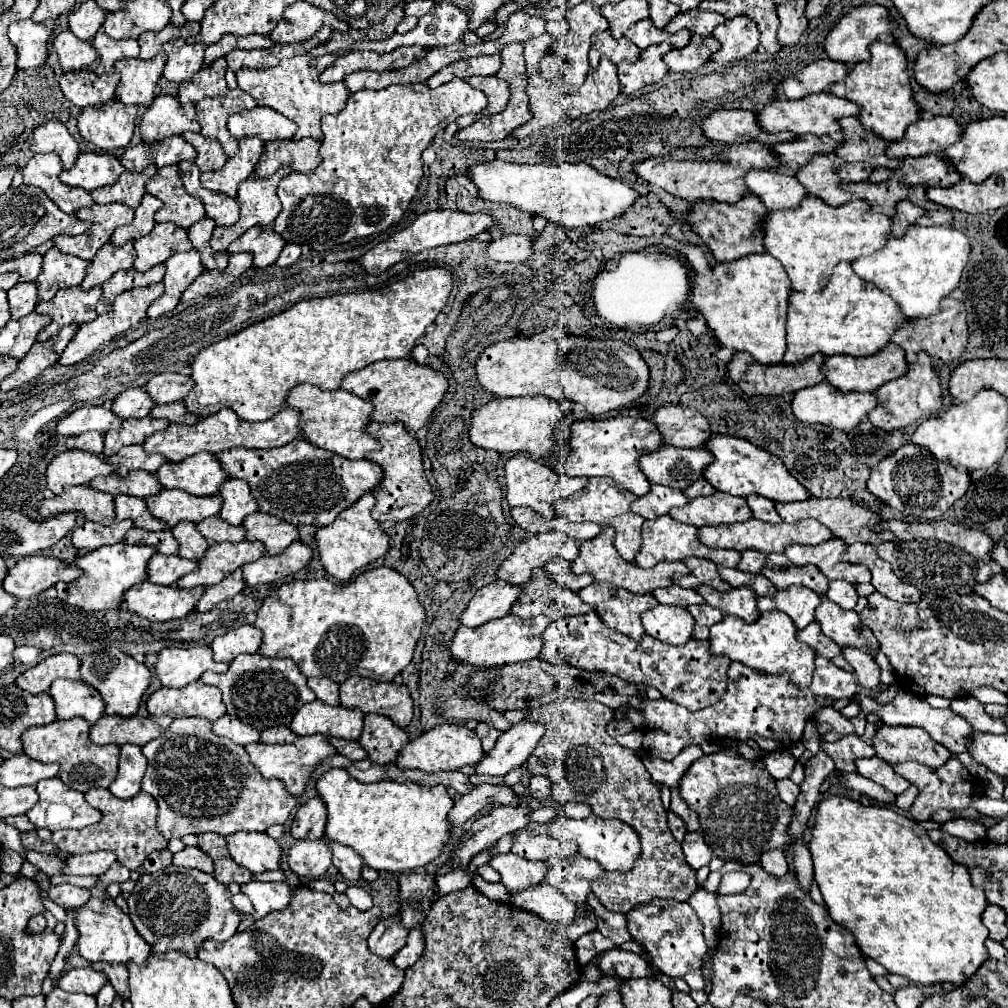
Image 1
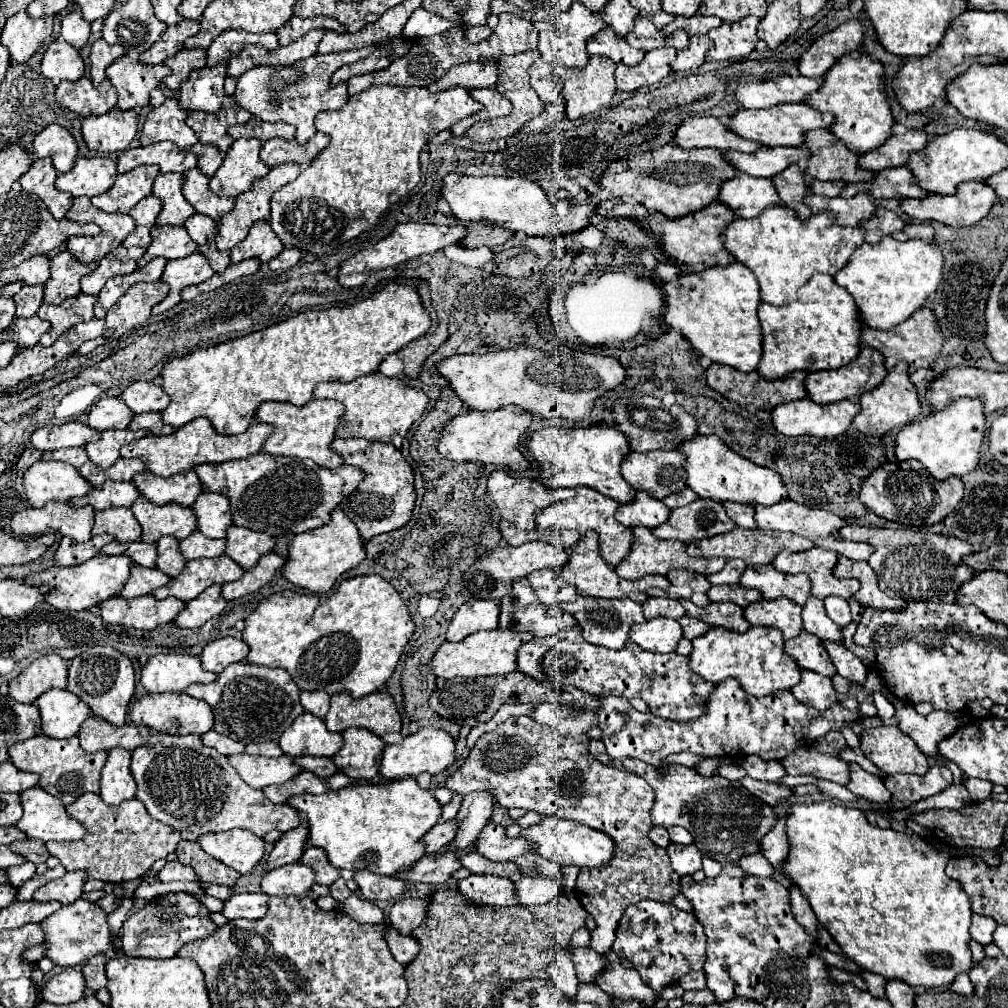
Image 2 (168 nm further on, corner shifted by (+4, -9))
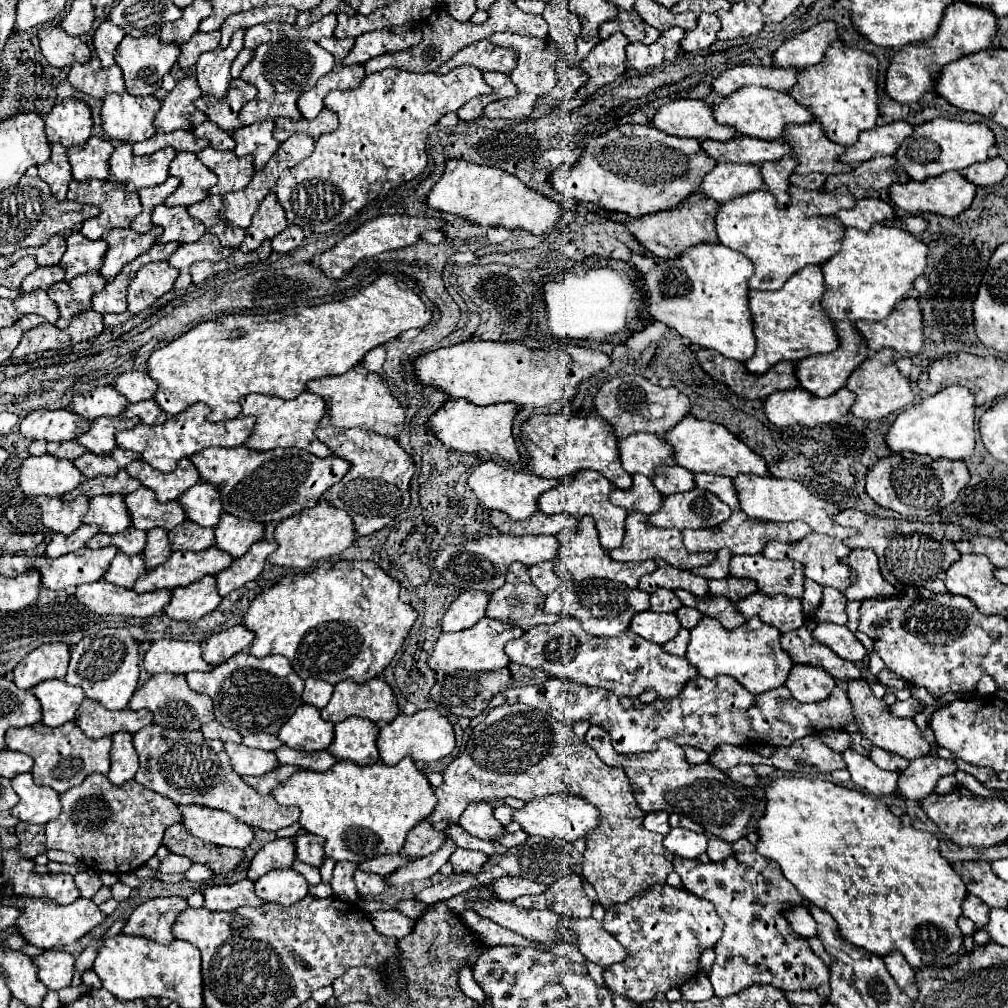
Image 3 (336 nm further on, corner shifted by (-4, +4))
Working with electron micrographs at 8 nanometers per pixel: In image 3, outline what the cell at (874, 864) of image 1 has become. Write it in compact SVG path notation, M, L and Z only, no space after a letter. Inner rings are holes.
M776 778L772 780L768 786L766 786L766 814L764 818L758 820L758 834L760 834L760 842L756 844L756 852L778 862L778 866L782 868L782 874L798 888L798 892L812 904L820 906L822 910L830 912L832 918L836 920L838 924L838 930L840 930L840 936L856 946L862 946L864 950L868 950L870 954L876 954L876 956L888 956L890 952L900 952L908 964L914 968L914 970L922 970L926 966L932 966L940 960L946 960L954 954L960 952L962 948L962 942L964 942L964 936L960 934L960 928L958 928L958 918L962 916L962 902L964 902L964 896L968 894L962 878L952 870L950 862L940 854L938 850L938 838L930 832L924 832L924 830L916 830L912 826L904 826L900 822L898 816L894 816L890 812L890 808L878 800L878 798L872 798L872 796L866 796L862 794L860 790L850 790L850 788L844 788L844 786L838 786L830 780L808 780L808 778Z

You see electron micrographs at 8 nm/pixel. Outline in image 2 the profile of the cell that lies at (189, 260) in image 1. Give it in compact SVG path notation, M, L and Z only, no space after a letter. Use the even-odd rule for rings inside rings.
M192 253L184 259L178 261L168 261L166 269L162 273L162 281L170 285L170 293L166 295L164 301L160 301L152 313L160 315L168 309L172 309L174 305L180 303L180 291L188 285L198 285L202 281L206 281L208 277L212 277L212 267L208 265L208 259L202 253Z

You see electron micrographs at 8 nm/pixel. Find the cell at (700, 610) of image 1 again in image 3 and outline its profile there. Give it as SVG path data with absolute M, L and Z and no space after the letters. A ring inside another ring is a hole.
M688 606L678 608L678 610L676 610L676 616L678 616L678 620L680 620L682 628L694 628L694 626L702 620L702 614L700 614L698 610L688 608Z

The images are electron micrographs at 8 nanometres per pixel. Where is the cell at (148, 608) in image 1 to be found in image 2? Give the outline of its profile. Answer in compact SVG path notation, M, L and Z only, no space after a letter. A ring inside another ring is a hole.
M144 595L140 599L106 599L98 605L100 617L104 623L116 623L134 629L154 631L162 623L170 623L178 611L184 609L184 603L176 597L166 597L162 601L152 595Z

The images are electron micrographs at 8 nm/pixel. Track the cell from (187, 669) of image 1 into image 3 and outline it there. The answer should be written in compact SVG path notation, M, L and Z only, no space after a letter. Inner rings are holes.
M158 640L152 642L144 654L144 668L150 674L188 674L194 670L210 672L214 666L204 662L200 644L180 640Z

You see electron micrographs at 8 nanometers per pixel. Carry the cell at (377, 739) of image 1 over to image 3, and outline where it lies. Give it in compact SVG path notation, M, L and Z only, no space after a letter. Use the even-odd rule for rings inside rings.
M352 716L346 718L344 722L338 722L334 730L336 738L328 748L328 752L334 754L338 760L352 760L354 764L362 766L380 762L376 746L380 728L374 722Z

